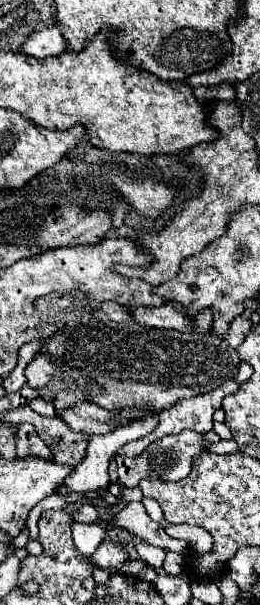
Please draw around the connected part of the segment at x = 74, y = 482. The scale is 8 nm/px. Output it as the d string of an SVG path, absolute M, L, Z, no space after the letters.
M152 415L152 417L136 419L130 425L124 425L124 427L120 427L114 433L108 433L108 435L92 435L92 441L88 441L88 453L86 453L84 461L80 465L76 465L74 471L64 479L64 487L70 493L80 493L80 495L90 493L90 491L98 491L102 487L108 487L110 485L108 483L108 465L110 465L112 455L116 455L116 451L122 449L126 443L150 435L156 427L158 427L158 415Z

